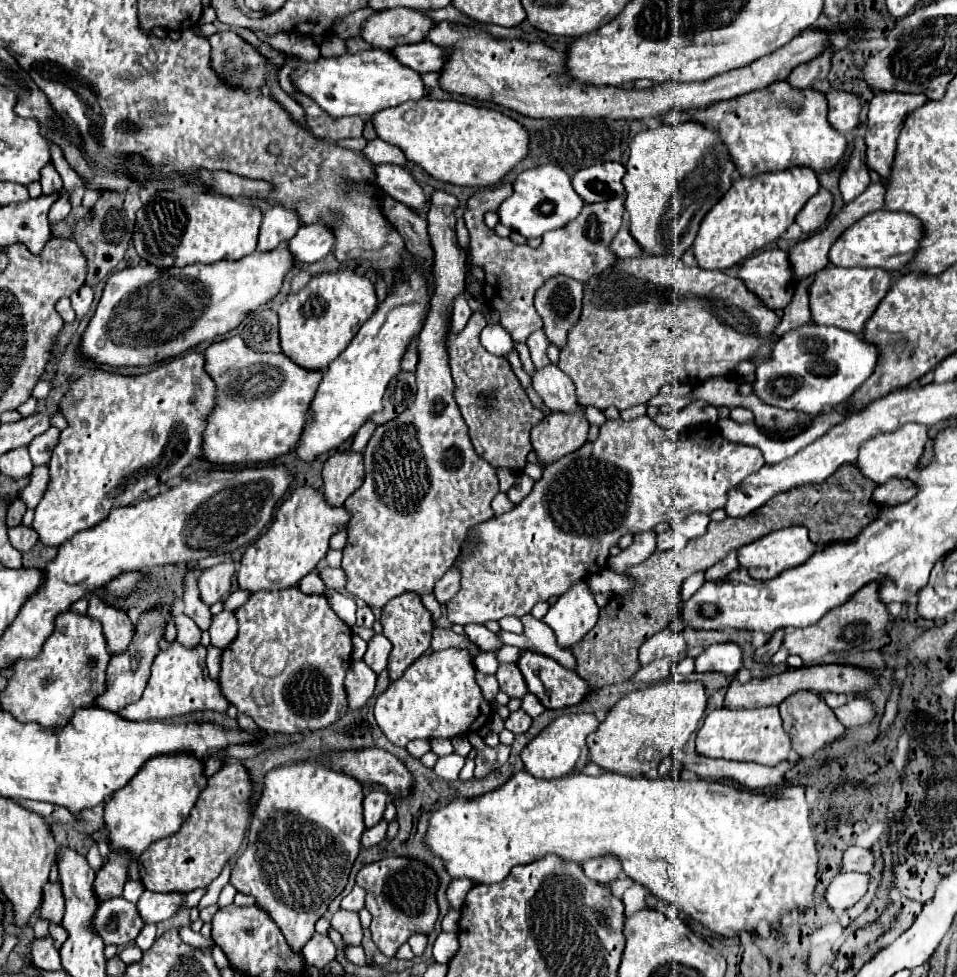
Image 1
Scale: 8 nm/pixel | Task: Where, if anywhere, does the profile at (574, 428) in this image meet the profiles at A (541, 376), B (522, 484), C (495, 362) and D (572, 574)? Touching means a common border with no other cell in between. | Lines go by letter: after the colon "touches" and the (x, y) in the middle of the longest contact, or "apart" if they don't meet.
A: touches (566, 411)
B: apart
C: touches (530, 432)
D: touches (565, 455)

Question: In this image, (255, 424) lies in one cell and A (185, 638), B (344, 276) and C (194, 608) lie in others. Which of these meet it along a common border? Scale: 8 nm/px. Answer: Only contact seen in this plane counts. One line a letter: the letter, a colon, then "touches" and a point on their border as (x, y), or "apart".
A: apart
B: touches (298, 364)
C: apart

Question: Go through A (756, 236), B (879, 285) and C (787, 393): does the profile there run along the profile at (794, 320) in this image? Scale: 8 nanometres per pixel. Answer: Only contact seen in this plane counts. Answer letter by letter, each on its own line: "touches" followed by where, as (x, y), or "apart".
A: apart
B: touches (809, 299)
C: touches (795, 327)

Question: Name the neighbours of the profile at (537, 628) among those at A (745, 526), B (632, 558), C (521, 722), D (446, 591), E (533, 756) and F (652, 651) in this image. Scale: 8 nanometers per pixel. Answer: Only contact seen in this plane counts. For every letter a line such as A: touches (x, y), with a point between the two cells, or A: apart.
A: touches (575, 659)
B: apart
C: apart
D: apart
E: apart
F: apart

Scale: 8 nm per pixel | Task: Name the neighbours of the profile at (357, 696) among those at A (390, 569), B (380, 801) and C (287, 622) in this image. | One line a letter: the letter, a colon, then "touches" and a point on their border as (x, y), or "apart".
A: apart
B: apart
C: touches (344, 686)

